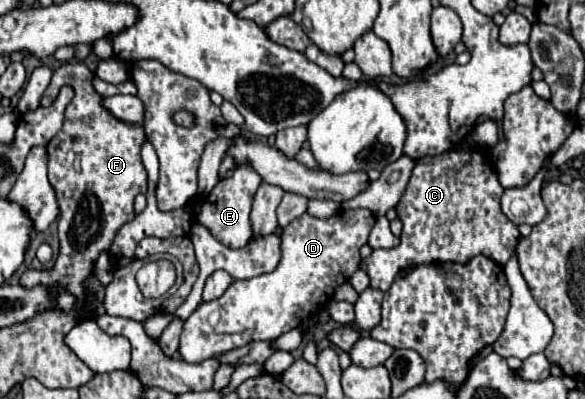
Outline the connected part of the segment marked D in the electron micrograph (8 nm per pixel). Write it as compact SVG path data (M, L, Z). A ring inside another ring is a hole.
M348 209L328 219L304 213L288 223L282 229L282 259L272 273L234 281L220 299L202 303L184 321L178 349L182 359L200 363L252 341L272 341L320 313L332 301L336 287L358 269L360 247L368 241L374 221L376 217L368 209Z

